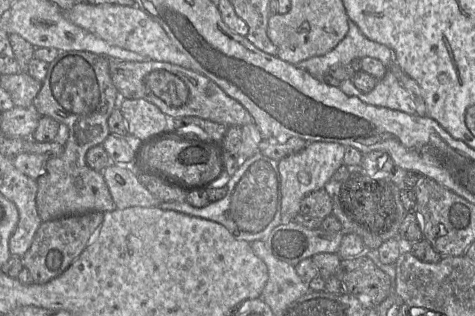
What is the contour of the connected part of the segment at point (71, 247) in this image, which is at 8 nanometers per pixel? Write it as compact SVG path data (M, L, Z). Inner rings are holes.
M88 212L42 222L29 250L22 257L22 264L32 275L34 283L44 284L64 273L95 237L103 220L104 213Z

